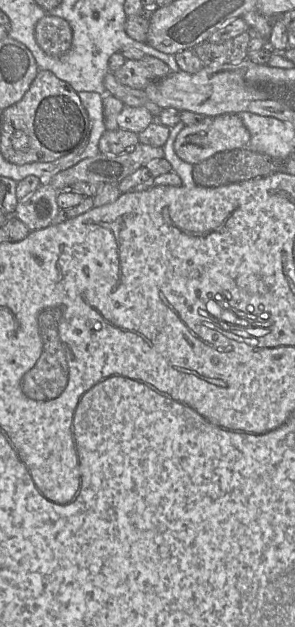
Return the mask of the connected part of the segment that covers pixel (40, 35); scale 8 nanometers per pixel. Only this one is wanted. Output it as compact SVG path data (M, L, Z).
M45 16L35 27L35 39L40 48L51 57L66 54L72 45L73 32L64 18Z

